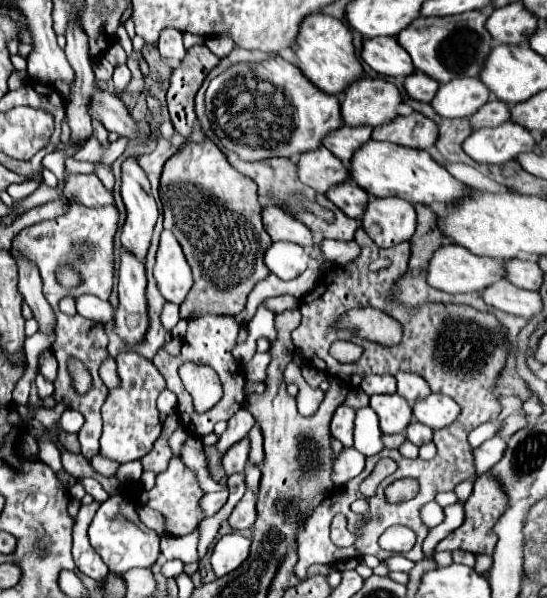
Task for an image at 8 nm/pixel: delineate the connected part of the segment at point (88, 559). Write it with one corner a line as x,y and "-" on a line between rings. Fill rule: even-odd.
100,502
96,504
88,504
82,506
72,531
72,556
78,570
90,578
106,578
108,576
108,566
104,564
104,560
98,556
98,552
92,548
90,540
88,540
87,530
92,521
92,516
96,514
96,510
100,508

